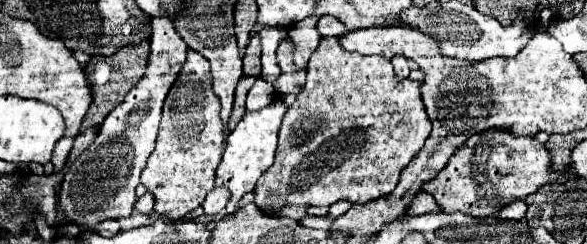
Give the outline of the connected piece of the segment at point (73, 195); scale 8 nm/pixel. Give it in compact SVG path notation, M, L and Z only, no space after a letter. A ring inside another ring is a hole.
M151 17L151 57L147 73L137 87L129 91L125 101L117 105L99 127L95 141L65 173L59 189L59 207L67 223L87 227L85 219L95 219L91 227L103 219L129 217L137 201L135 189L147 157L155 149L155 137L161 121L161 107L187 55L187 43L179 37L169 17Z

